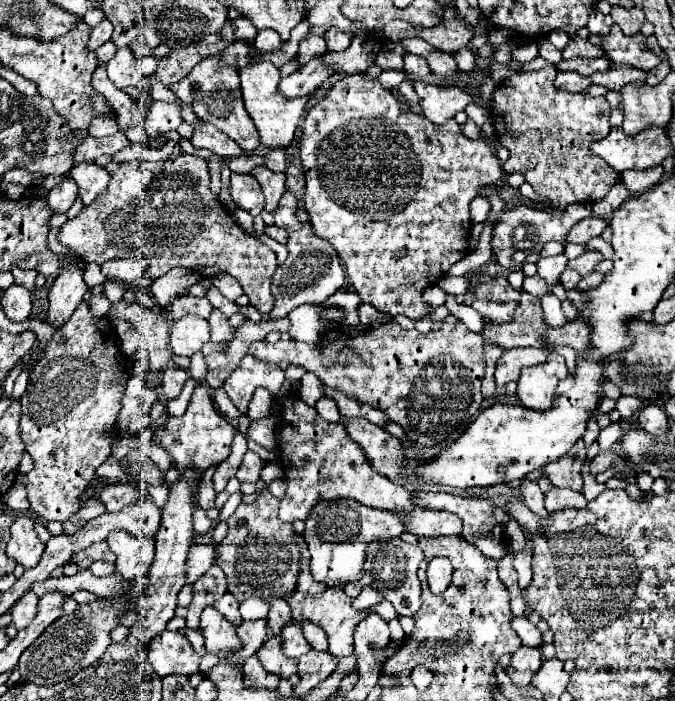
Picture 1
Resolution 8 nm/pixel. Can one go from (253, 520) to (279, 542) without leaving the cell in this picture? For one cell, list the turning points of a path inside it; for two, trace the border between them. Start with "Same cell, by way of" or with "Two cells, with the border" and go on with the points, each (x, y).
Same cell, by way of (269, 530)

